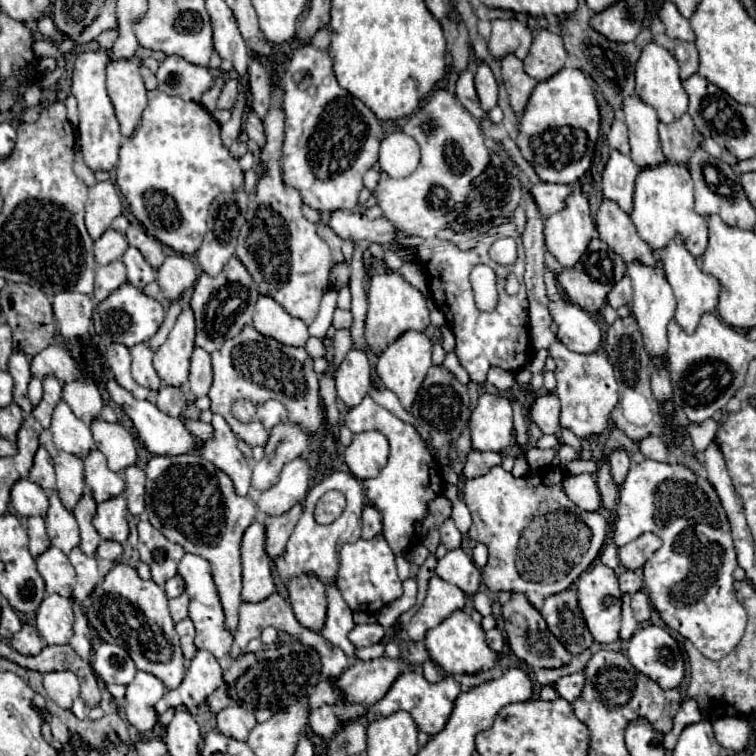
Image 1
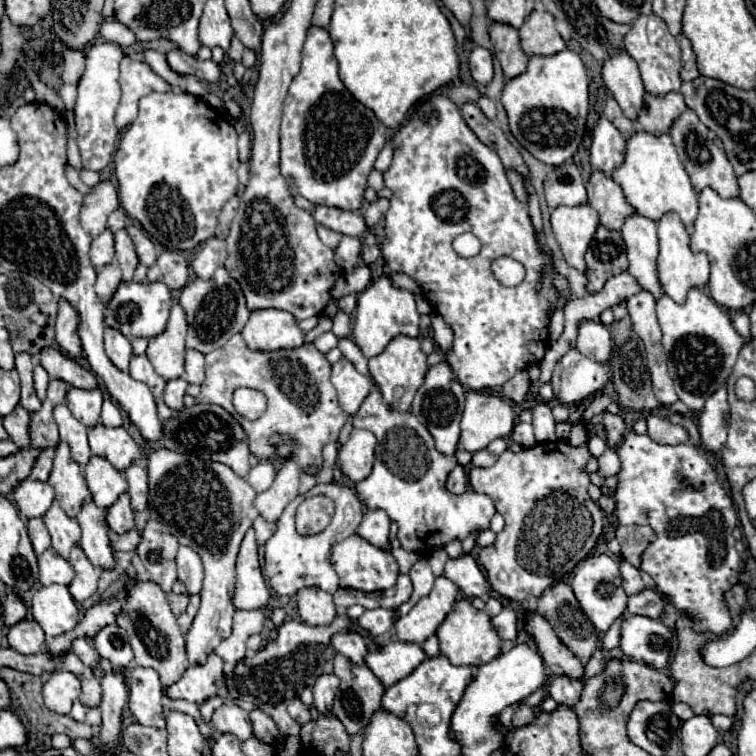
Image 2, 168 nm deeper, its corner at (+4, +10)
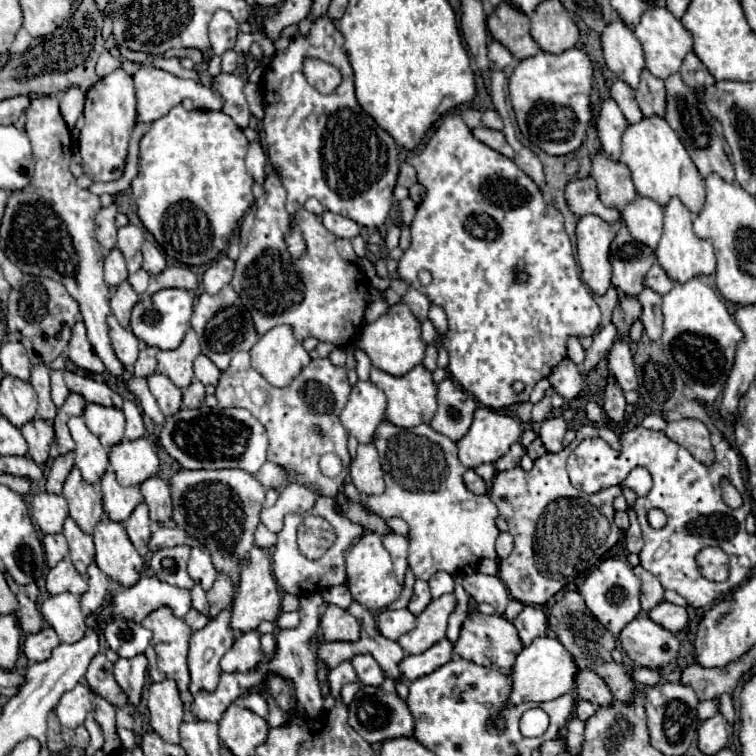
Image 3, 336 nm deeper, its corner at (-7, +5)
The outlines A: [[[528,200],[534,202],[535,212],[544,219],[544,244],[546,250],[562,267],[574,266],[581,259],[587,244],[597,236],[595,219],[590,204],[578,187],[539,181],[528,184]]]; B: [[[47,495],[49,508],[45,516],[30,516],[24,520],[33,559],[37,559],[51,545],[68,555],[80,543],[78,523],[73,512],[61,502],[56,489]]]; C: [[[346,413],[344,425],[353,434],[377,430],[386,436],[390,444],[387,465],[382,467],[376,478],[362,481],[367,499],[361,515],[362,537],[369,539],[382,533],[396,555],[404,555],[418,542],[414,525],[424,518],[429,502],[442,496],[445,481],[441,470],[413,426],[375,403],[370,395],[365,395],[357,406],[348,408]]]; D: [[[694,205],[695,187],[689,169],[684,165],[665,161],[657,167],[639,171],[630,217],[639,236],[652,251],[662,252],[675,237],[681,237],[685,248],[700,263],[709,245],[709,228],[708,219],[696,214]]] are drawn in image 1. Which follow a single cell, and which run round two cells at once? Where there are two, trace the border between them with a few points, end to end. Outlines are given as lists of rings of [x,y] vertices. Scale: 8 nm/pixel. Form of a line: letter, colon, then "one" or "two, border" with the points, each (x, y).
A: two, border (573, 187), (564, 198), (561, 208), (544, 219)
B: two, border (44, 517), (46, 536), (52, 544)
C: two, border (367, 504), (372, 504), (380, 514), (382, 532)
D: one

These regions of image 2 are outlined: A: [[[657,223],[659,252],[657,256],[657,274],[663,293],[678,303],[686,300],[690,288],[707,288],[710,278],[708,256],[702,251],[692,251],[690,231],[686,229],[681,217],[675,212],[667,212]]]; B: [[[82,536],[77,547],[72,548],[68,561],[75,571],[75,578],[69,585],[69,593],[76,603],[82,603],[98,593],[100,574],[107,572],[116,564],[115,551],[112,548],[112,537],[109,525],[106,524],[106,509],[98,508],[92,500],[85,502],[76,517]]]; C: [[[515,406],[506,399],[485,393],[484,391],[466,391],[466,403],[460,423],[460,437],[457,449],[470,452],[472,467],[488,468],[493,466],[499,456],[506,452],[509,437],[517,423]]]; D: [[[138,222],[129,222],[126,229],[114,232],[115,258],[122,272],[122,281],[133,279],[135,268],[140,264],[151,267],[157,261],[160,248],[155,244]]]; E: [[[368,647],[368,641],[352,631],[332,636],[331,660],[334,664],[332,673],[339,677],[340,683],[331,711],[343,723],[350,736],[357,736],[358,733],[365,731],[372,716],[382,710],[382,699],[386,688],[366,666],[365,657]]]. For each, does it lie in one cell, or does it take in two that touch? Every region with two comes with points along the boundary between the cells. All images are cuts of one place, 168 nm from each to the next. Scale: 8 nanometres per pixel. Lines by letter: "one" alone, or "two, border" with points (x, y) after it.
A: one
B: two, border (78, 544), (80, 550), (89, 561), (103, 571)
C: two, border (508, 440), (497, 437), (482, 449), (471, 454)
D: two, border (126, 229), (133, 246), (139, 262)
E: two, border (333, 654), (342, 655), (356, 666), (365, 665)

